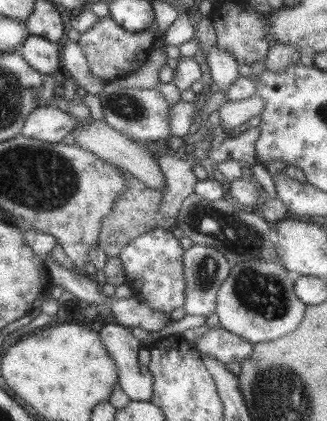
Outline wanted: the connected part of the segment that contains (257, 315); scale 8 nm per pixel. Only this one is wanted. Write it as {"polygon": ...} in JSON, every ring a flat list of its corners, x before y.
{"polygon":[[252,259,233,265,228,277,222,280,215,298,215,314,218,316,219,328,230,331,230,333,241,337,252,345,279,339,283,335,294,331,306,309,304,303,300,302,294,294,294,279,297,277,298,275,288,272,278,260]]}

